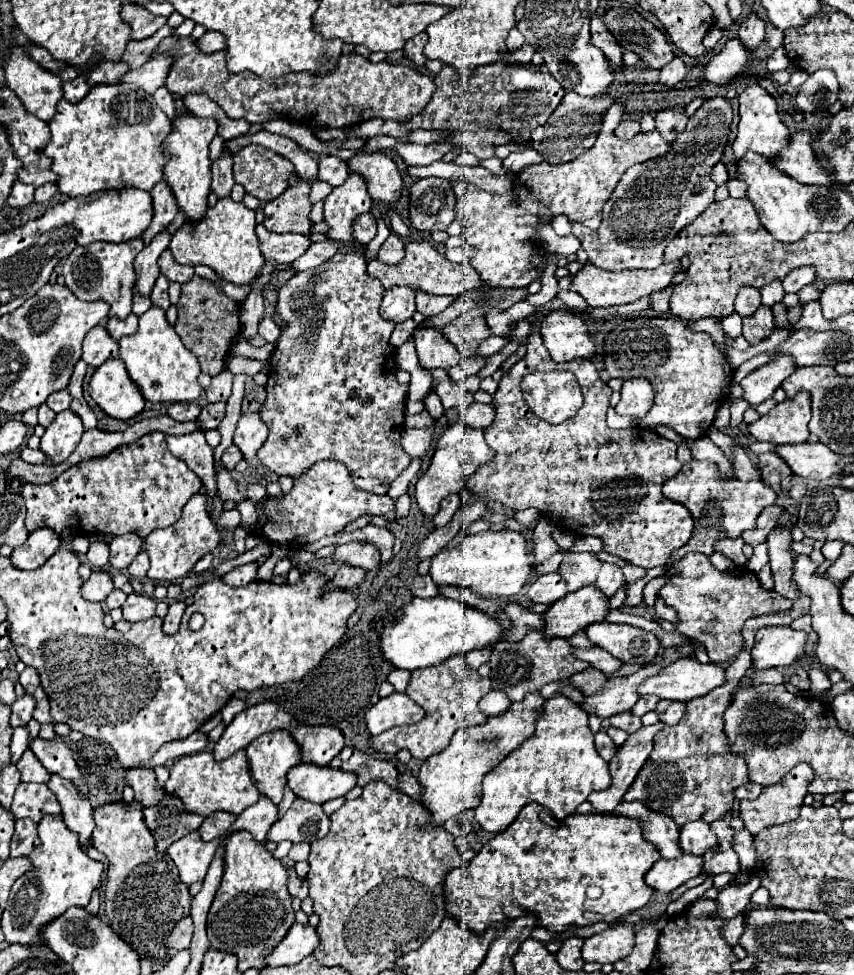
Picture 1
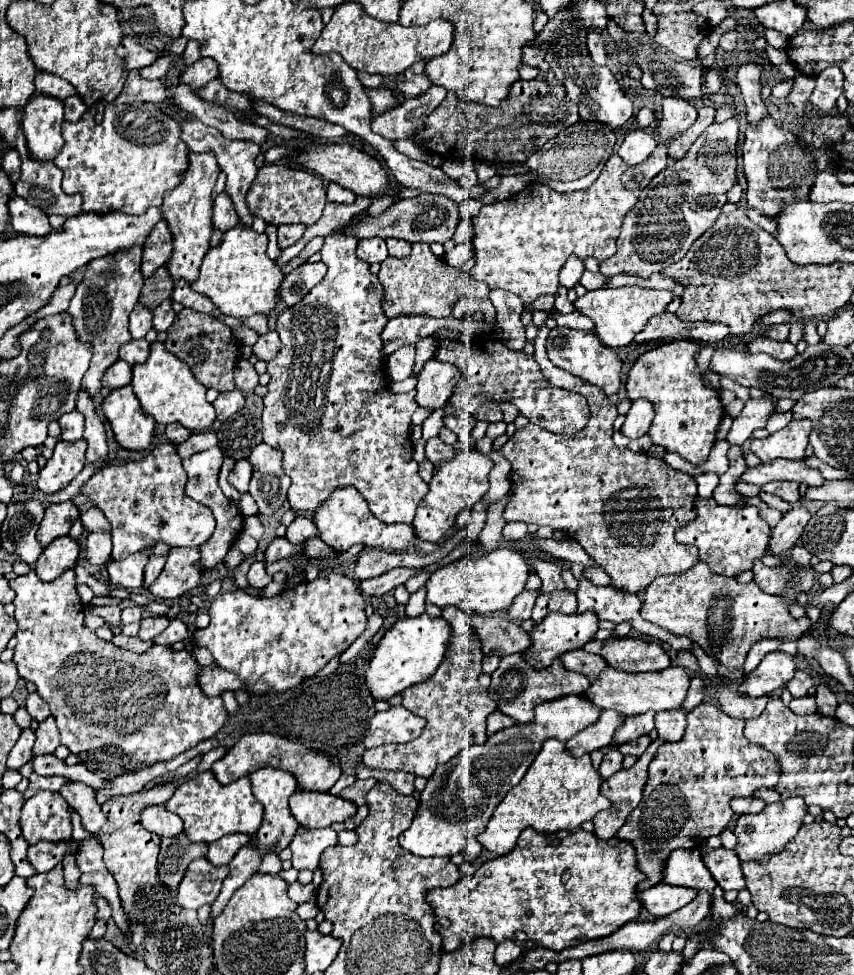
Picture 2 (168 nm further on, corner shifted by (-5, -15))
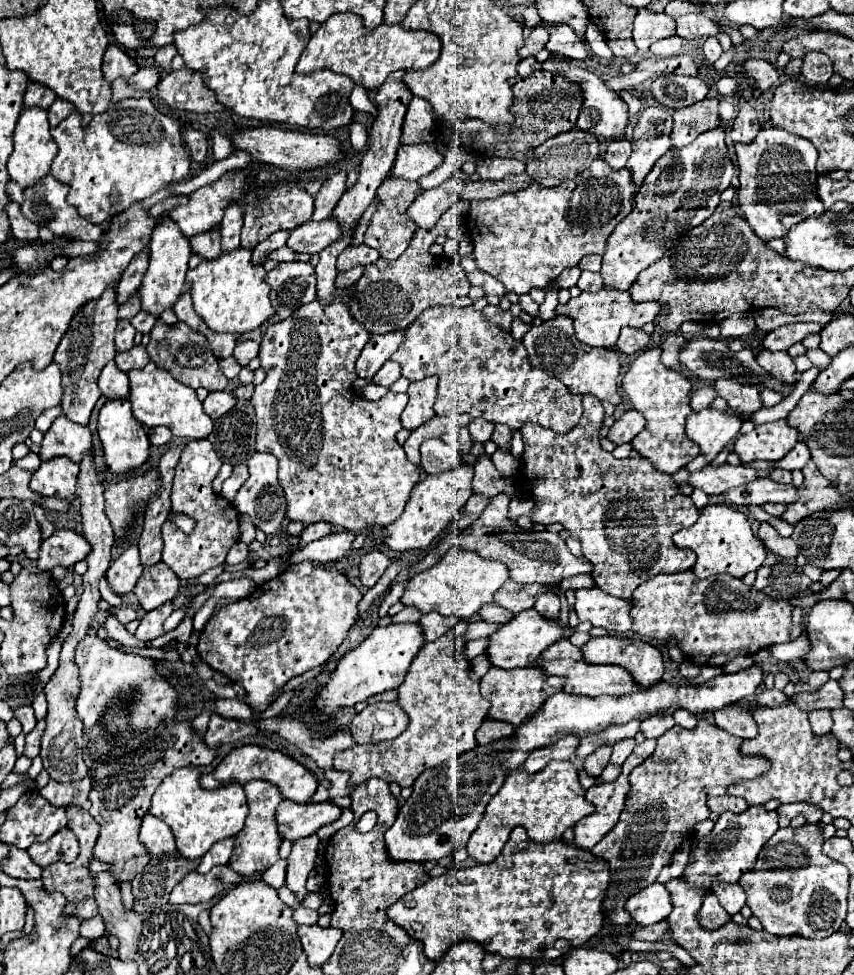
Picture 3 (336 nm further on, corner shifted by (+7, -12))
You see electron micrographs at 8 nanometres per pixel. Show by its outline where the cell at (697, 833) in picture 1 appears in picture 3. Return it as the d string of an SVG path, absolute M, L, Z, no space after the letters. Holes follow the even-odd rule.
M717 883L717 889L713 889L713 893L717 895L721 907L729 913L741 913L741 909L745 907L745 891L741 889L741 885L721 885Z

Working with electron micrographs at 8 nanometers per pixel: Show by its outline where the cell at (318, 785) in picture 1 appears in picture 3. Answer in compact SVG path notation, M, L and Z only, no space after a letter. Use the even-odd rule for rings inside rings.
M281 801L277 809L279 835L287 841L297 841L309 835L315 835L317 829L337 821L341 809L331 801L297 805L293 801Z

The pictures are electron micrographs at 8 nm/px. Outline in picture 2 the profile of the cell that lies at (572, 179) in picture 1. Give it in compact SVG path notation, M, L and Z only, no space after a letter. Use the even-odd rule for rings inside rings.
M659 144L651 152L649 160L637 166L629 166L617 154L611 154L597 182L587 190L555 192L545 184L529 184L523 192L515 196L515 202L511 196L507 200L499 200L483 206L481 212L471 220L475 226L475 238L473 238L475 266L471 270L471 276L477 282L485 282L489 288L501 288L517 294L525 304L531 304L543 294L555 294L557 274L569 254L575 254L581 260L585 256L605 260L615 254L615 240L619 236L619 226L625 212L629 212L629 208L633 208L633 204L637 202L639 190L643 190L653 180L653 176L657 176L667 166L669 166L669 156L667 156L667 146L663 144Z

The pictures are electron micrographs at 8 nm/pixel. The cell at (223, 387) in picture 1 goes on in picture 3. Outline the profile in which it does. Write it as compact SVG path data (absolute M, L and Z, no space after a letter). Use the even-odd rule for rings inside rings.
M217 391L207 395L207 399L203 401L203 409L211 419L219 419L221 415L229 413L235 407L235 403L237 399L229 391Z

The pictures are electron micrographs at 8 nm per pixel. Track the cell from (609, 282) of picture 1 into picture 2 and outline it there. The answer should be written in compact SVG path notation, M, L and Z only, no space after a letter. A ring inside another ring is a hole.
M623 286L623 288L591 290L585 296L579 296L573 304L581 314L589 316L595 322L595 334L601 338L601 342L605 346L617 348L617 346L627 346L635 338L635 334L645 328L649 318L663 312L669 302L671 296L657 296L657 290L653 288Z

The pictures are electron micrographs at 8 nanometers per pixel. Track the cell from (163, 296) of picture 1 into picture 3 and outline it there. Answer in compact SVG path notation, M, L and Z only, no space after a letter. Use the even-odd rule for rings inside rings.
M139 311L133 319L131 319L131 325L139 331L139 333L149 333L155 325L155 317L151 313L145 313L145 311Z

